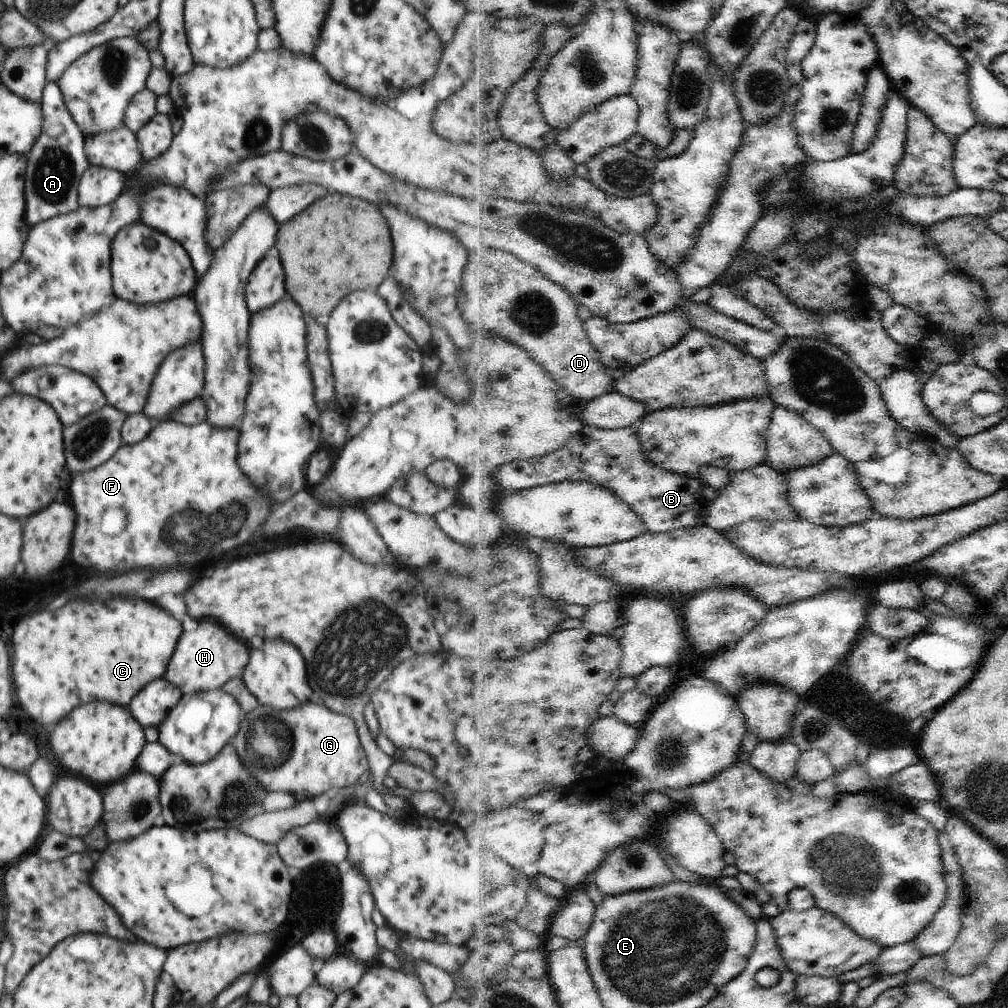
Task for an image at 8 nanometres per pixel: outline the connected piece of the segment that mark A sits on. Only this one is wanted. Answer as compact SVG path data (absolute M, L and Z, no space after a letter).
M47 82L42 98L42 132L34 146L27 153L26 182L26 224L30 229L49 218L68 214L78 208L78 186L81 176L89 167L88 156L84 150L85 134L78 128L68 112L57 82Z

